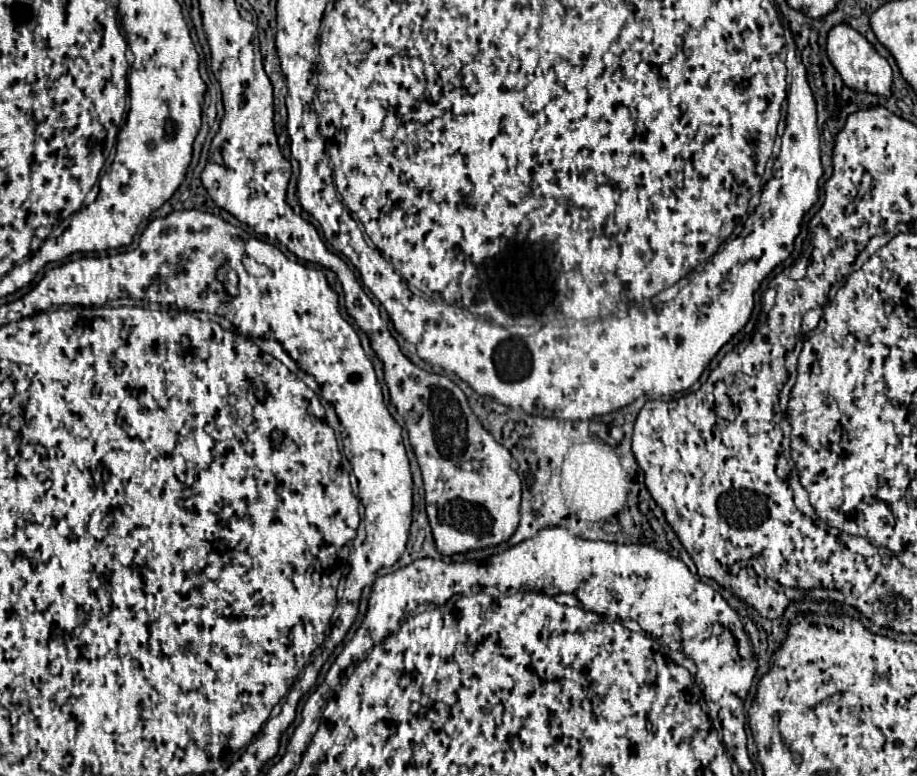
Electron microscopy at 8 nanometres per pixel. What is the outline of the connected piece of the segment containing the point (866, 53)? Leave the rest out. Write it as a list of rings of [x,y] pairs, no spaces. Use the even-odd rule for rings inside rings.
[[[839,23],[835,25],[829,35],[827,35],[827,55],[841,75],[843,83],[855,91],[867,91],[875,95],[889,97],[891,95],[891,65],[885,57],[881,57],[875,47],[861,35],[857,33],[851,25]]]

